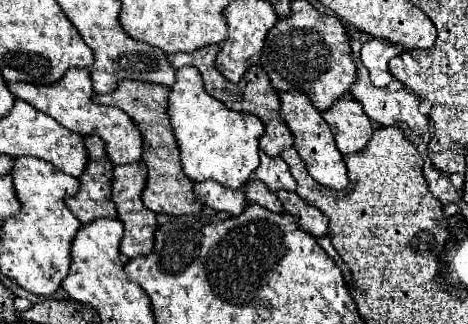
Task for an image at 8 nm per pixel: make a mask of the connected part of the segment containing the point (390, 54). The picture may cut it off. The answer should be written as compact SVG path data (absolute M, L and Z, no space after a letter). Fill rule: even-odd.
M369 39L361 47L361 61L367 67L369 79L375 87L387 87L387 83L393 81L393 75L389 73L387 63L401 51L403 51L401 47L385 43L383 39Z

